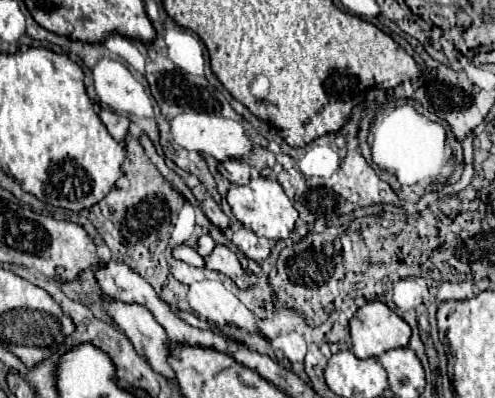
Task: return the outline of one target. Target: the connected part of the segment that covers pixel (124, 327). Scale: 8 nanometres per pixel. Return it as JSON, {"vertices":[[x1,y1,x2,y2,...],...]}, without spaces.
{"vertices":[[105,298,105,308,119,326,119,330,131,340,137,354,141,354,155,372,159,372,171,382,177,382,167,360,169,338,165,334,165,328,157,324,153,314,145,306,123,304,111,298]]}

